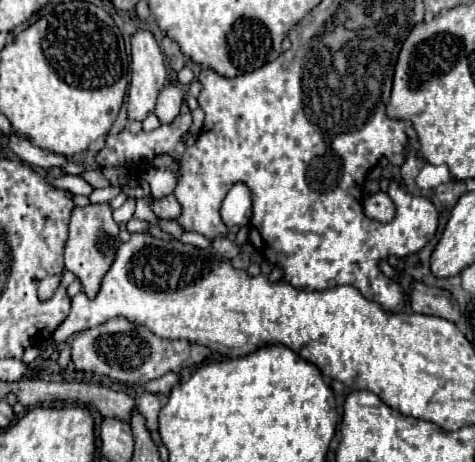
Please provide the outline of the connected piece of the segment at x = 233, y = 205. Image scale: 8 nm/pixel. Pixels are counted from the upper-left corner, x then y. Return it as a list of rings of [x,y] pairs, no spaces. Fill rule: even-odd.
[[[234,185],[222,201],[220,215],[228,229],[234,225],[248,225],[252,215],[250,189],[246,189],[246,185]]]

